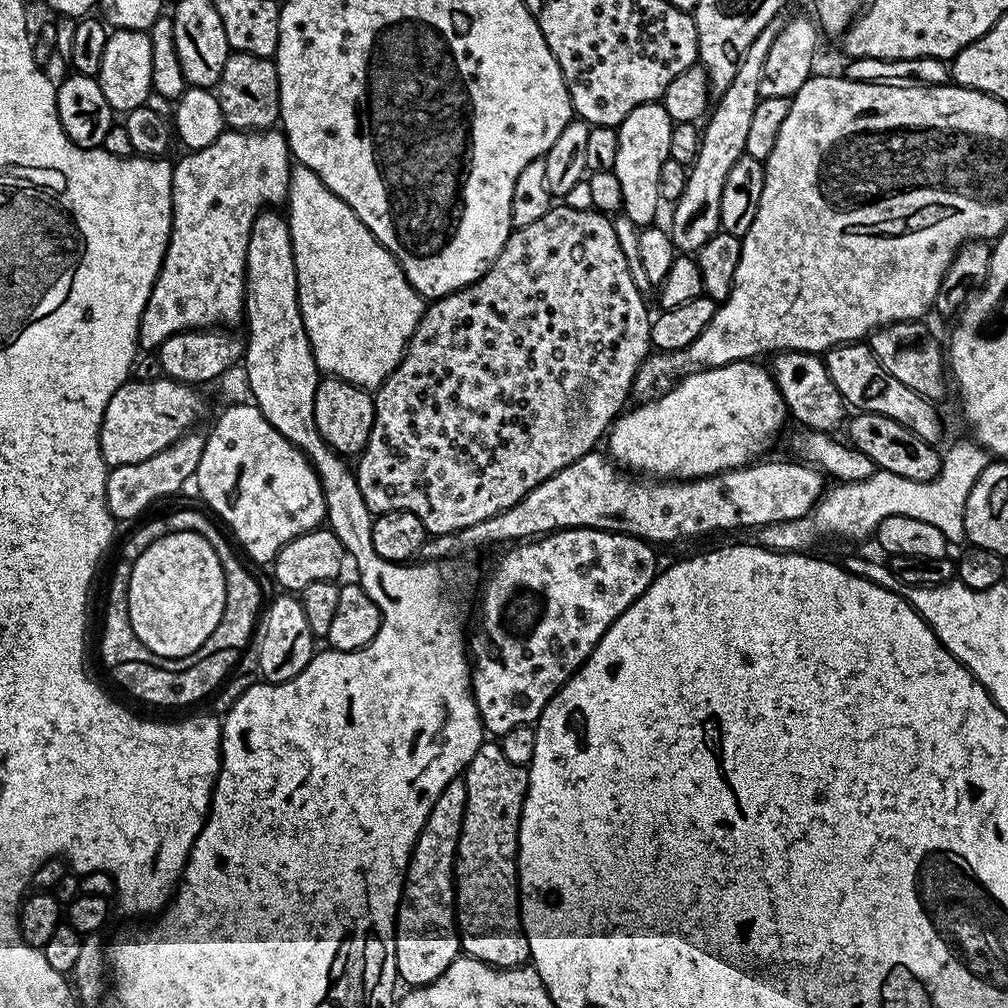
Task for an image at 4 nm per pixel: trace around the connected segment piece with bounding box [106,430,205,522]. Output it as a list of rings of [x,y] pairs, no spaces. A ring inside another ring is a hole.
[[[189,430],[166,450],[154,454],[154,458],[146,458],[137,464],[123,464],[120,468],[112,468],[106,482],[106,502],[113,521],[132,520],[140,516],[155,500],[163,496],[172,496],[184,483],[191,481],[198,470],[198,462],[202,458],[205,437],[199,436],[196,430]]]

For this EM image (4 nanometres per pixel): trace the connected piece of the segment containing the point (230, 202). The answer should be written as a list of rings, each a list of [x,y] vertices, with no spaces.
[[[225,130],[210,142],[210,146],[202,146],[189,151],[180,161],[175,161],[172,170],[172,233],[168,239],[168,249],[164,255],[164,261],[160,267],[158,278],[152,287],[152,293],[148,299],[146,310],[142,310],[140,319],[140,343],[144,350],[159,349],[166,338],[170,338],[175,332],[191,332],[213,326],[232,326],[236,319],[244,316],[244,271],[246,270],[246,246],[250,242],[250,230],[254,226],[254,218],[269,206],[280,206],[288,198],[288,180],[292,177],[294,161],[292,153],[288,151],[288,140],[280,130],[257,130],[255,132],[242,132],[239,130]]]

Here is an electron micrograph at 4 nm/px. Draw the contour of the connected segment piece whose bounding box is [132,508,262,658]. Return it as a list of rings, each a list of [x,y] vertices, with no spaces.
[[[184,508],[181,512],[170,513],[165,520],[160,520],[157,524],[142,525],[132,536],[133,553],[136,554],[139,554],[147,544],[152,543],[165,532],[197,532],[202,538],[206,538],[206,542],[210,542],[210,546],[214,546],[214,554],[218,554],[218,562],[222,562],[228,601],[222,610],[222,618],[218,618],[218,626],[214,634],[210,634],[210,638],[206,638],[206,642],[202,642],[202,646],[198,649],[201,658],[206,658],[209,654],[228,654],[233,651],[231,648],[246,647],[248,639],[251,636],[253,639],[258,628],[258,621],[262,616],[259,582],[252,577],[251,570],[247,568],[249,565],[242,559],[241,553],[234,547],[225,529],[207,511],[205,512],[199,512],[196,508]]]

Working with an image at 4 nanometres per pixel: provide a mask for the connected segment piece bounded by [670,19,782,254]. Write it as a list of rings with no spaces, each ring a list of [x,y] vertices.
[[[779,19],[771,20],[763,27],[762,33],[750,42],[744,51],[744,56],[738,65],[738,74],[734,74],[734,82],[726,86],[724,92],[719,93],[717,102],[707,117],[708,125],[703,125],[700,134],[700,149],[696,159],[688,168],[686,190],[682,190],[682,198],[677,200],[672,212],[672,245],[677,253],[695,254],[699,252],[715,232],[721,231],[720,203],[722,190],[726,186],[726,178],[730,174],[730,166],[738,162],[740,156],[745,155],[746,137],[750,126],[750,118],[754,114],[754,106],[762,99],[758,90],[758,82],[762,82],[762,66],[766,66],[766,54],[770,54],[770,46],[781,32],[782,22]]]

